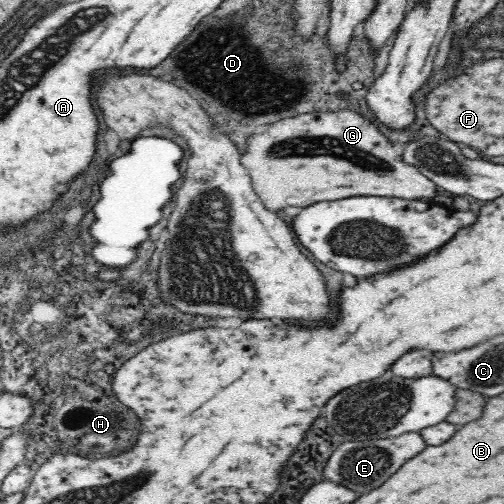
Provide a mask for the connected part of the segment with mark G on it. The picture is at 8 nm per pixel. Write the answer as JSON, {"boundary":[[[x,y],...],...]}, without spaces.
{"boundary":[[[354,109],[318,110],[270,124],[266,130],[254,132],[246,138],[246,150],[240,162],[250,172],[254,190],[268,210],[282,210],[286,206],[304,208],[320,200],[340,200],[356,194],[432,200],[437,192],[432,181],[403,161],[400,147],[384,136],[380,126]]]}

